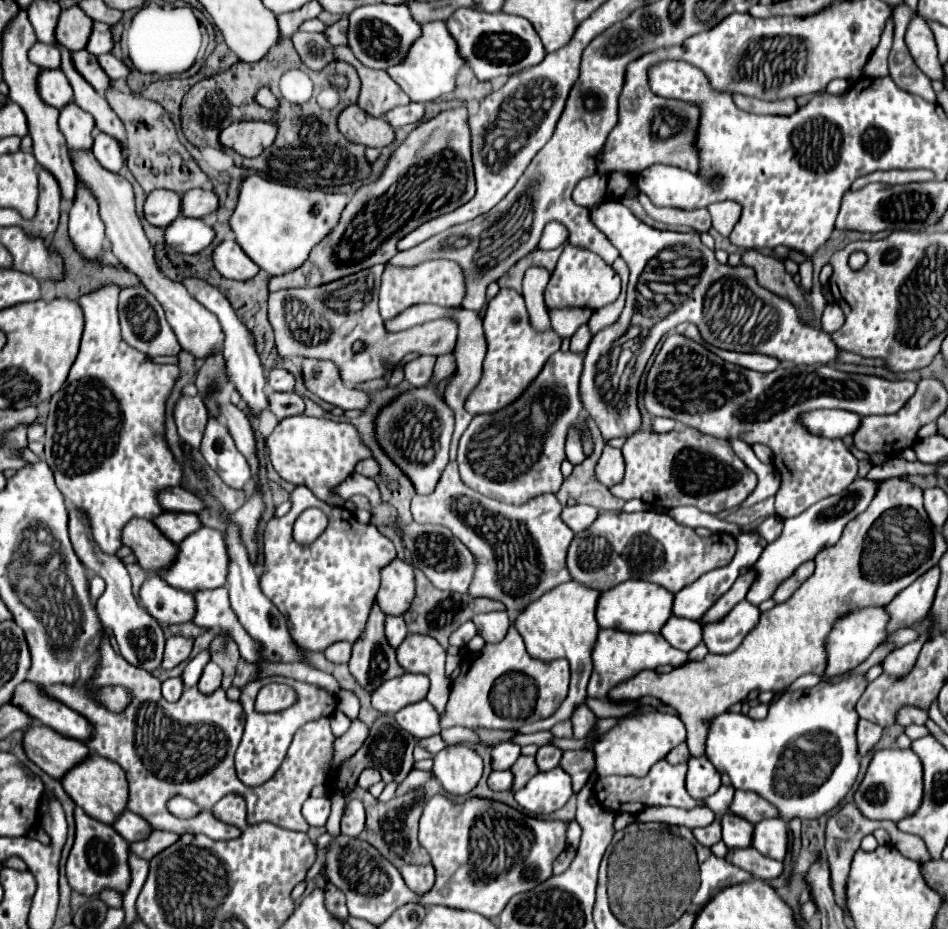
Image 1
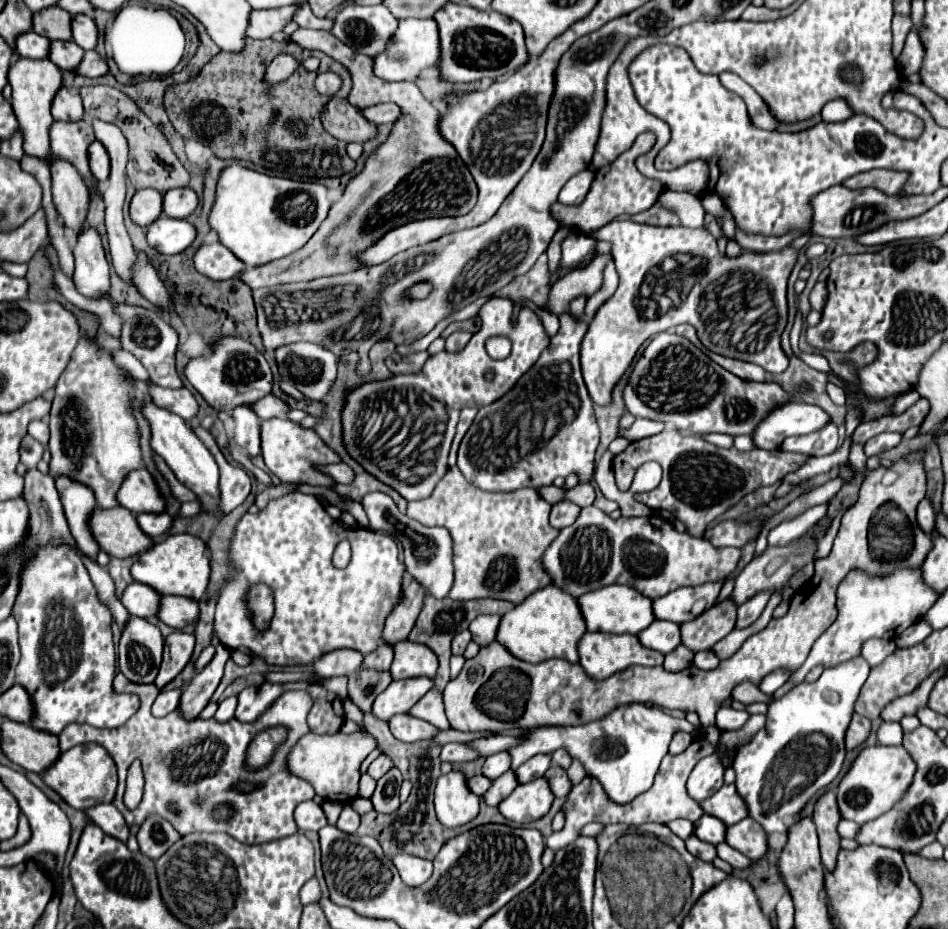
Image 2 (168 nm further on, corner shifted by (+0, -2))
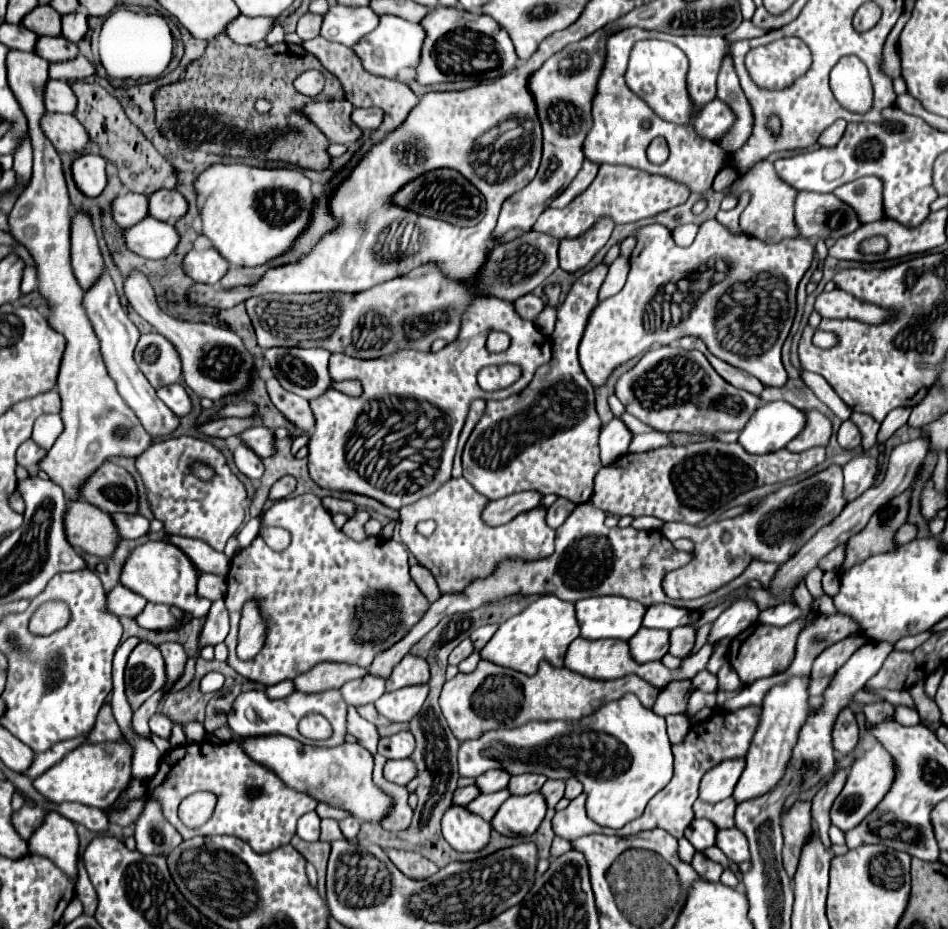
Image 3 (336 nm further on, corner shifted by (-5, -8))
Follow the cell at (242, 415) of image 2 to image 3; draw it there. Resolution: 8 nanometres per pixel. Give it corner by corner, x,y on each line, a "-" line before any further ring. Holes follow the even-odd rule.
239,444
239,448
235,450
235,464
239,468
241,474
245,474
247,478
251,478
253,482
259,480
263,476
263,462
259,456
255,456
247,446

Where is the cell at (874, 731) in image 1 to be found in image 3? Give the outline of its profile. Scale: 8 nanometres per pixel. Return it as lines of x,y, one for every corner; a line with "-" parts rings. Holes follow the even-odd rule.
843,708
843,712
837,716
837,724
833,724
833,748
841,754
849,754
859,740
859,728
857,720
851,712
851,708

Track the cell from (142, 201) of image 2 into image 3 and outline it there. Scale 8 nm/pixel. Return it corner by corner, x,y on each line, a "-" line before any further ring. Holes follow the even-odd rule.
135,192
119,194
111,204
111,214
121,228
129,228
147,216
147,198

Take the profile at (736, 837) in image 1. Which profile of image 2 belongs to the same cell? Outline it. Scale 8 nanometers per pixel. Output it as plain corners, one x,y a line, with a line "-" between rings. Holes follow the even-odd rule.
704,814
696,824
694,824
694,834
698,838
702,838
704,842
712,842
712,844
720,844
724,842
724,834
726,834
728,826
724,822
720,822
718,818

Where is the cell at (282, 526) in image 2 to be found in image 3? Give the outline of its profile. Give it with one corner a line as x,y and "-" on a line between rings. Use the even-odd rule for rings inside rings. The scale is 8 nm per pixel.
303,494
293,498
277,500
271,508
265,510
263,522
267,526
281,526
287,528
291,534
291,544
283,552
271,550
263,538
255,538
251,546
237,552
237,556
231,560
231,570
227,574
227,594
225,604
229,608
231,616
231,630
225,638
229,658
227,664
241,674
247,680
259,682
263,686
273,686
283,680
291,680
307,670
311,670
319,662
347,662
357,664
361,668
367,668
377,652
383,650
381,642
359,642
355,638
359,630
359,618
355,610
371,600
373,608
363,612
365,616
389,616
389,640
387,644
393,646
397,640
421,620
425,614
425,608
429,608
429,600
423,596
423,592
417,588
413,578
409,576
409,554
403,544
395,540
383,540
383,538
365,538
363,542
355,542
349,536
345,536
339,528
335,528
331,514
323,508
321,500
315,494
-
247,600
257,600
257,606
261,610
261,616
265,620
265,646
261,652
251,660
237,660
235,646
237,646
237,630
241,620
241,610

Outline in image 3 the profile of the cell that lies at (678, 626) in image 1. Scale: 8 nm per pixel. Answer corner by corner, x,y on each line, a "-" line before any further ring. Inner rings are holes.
641,628
633,638
629,638
629,652
637,662
661,660
669,650
669,632

